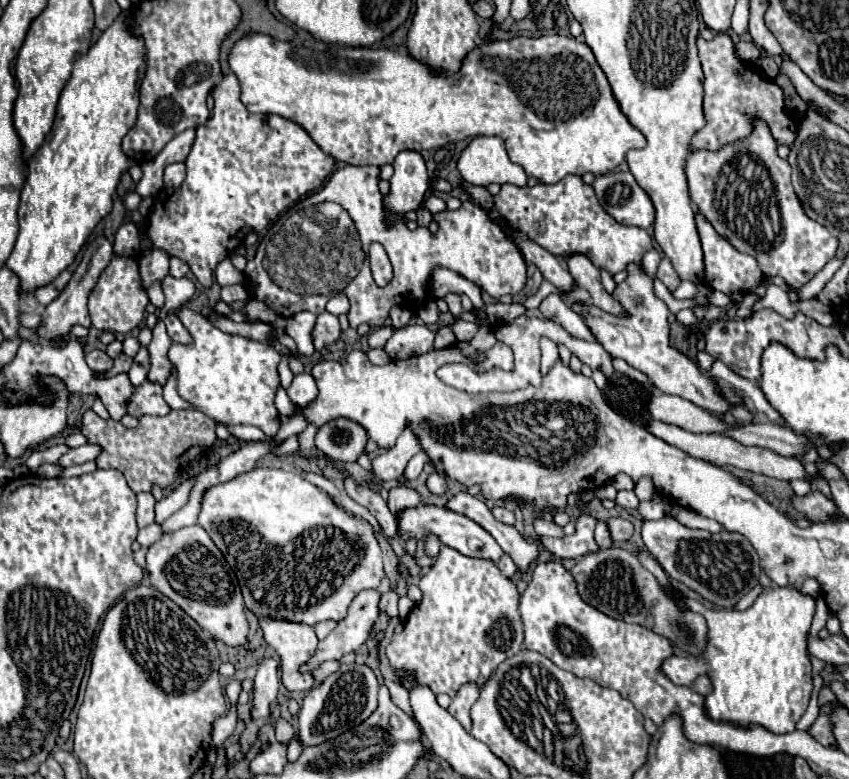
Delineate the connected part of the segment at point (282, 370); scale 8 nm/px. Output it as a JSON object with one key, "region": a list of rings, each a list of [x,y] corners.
{"region":[[[289,352],[289,354],[285,354],[283,356],[283,360],[281,360],[281,364],[279,364],[279,378],[281,378],[281,386],[283,388],[287,388],[289,384],[291,384],[291,380],[293,380],[293,372],[289,370],[289,360],[291,358],[295,358],[295,354],[293,352]]]}

